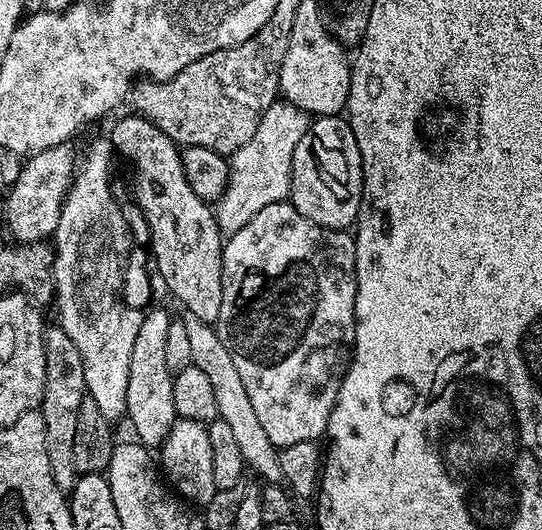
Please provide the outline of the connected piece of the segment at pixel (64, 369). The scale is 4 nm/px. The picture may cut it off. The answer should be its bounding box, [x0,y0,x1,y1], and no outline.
[38,325,86,493]

